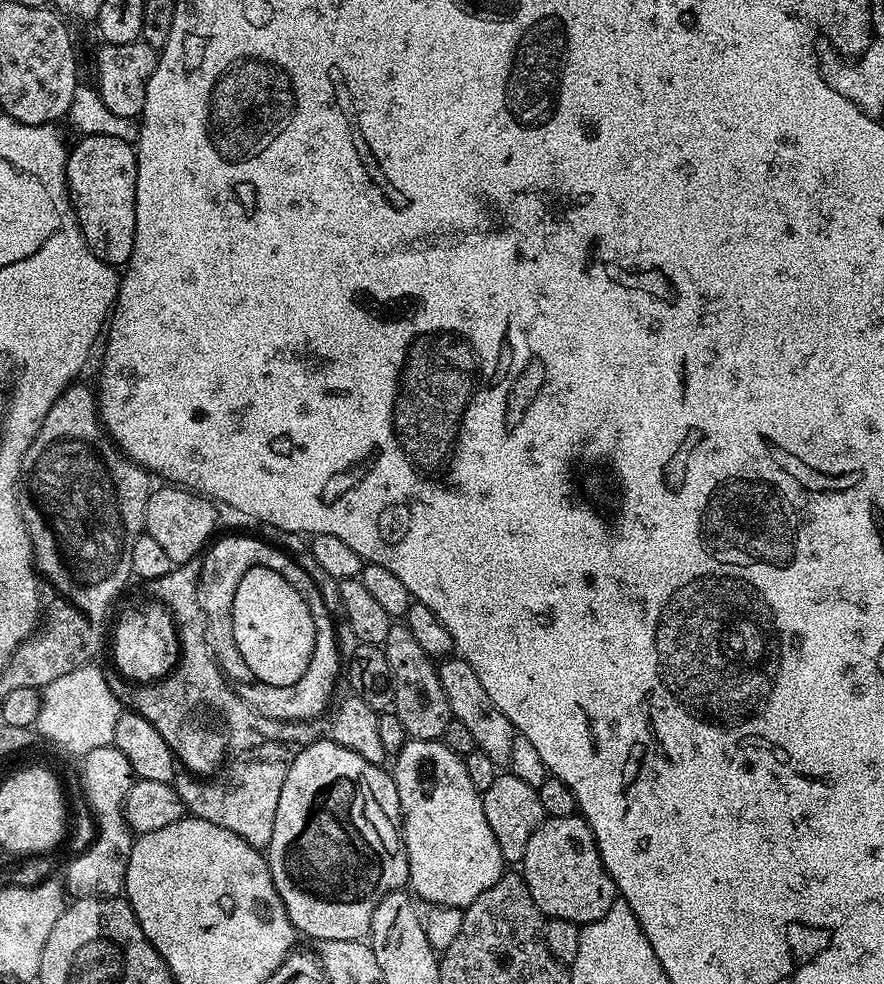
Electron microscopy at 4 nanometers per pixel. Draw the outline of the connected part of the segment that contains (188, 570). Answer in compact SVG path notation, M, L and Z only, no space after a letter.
M199 559L188 560L184 564L177 564L162 578L151 581L150 588L156 591L155 599L172 613L175 619L175 625L179 635L179 663L174 670L165 676L163 680L156 683L131 683L121 677L116 670L104 672L106 682L110 690L115 694L116 699L120 701L125 709L142 714L166 738L172 751L176 753L177 761L189 768L189 773L200 774L196 772L212 772L218 767L230 754L244 752L270 742L280 742L282 744L296 744L297 747L304 747L314 743L318 739L323 739L328 732L327 723L323 719L315 720L297 720L297 722L282 722L276 719L270 719L260 715L252 706L248 705L233 688L233 685L222 673L214 655L211 653L208 644L206 644L205 629L207 621L202 612L200 603L198 603L198 584L200 578L201 561Z

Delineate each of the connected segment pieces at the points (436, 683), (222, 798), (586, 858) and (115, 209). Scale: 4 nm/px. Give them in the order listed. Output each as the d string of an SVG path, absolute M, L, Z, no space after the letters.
M404 622L393 623L382 647L386 654L386 662L390 662L390 674L394 674L394 711L402 720L407 735L413 740L440 740L453 718L450 702L446 702L446 693L442 691L440 673L433 657L428 656L426 650L422 650L421 644L414 639L414 634L410 634L408 625Z
M252 760L244 768L240 780L228 784L225 788L211 788L208 784L199 784L199 779L188 778L184 784L182 799L187 811L200 820L214 822L214 826L223 826L238 838L250 842L250 846L264 850L274 834L274 814L278 814L278 798L282 798L282 782L286 782L287 767L276 760Z
M579 814L566 818L550 816L537 826L534 834L530 834L530 842L526 842L522 875L530 890L530 898L534 898L538 910L548 918L566 918L570 922L583 926L602 918L606 910L610 910L610 906L618 903L616 884L604 869L604 863L590 826Z
M81 135L76 145L68 152L68 165L64 173L68 179L68 199L76 212L76 221L82 234L99 260L113 266L127 265L134 250L136 229L136 150L131 143L120 138Z

